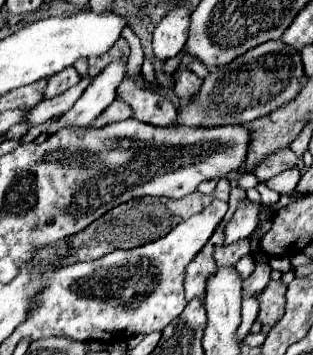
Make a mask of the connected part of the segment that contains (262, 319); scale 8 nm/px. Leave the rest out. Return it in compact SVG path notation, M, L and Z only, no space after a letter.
M270 280L268 286L256 294L256 300L260 302L260 312L258 312L258 322L260 324L268 324L268 326L276 326L278 320L284 316L284 298L286 294L286 284L282 284L280 280L274 282Z

